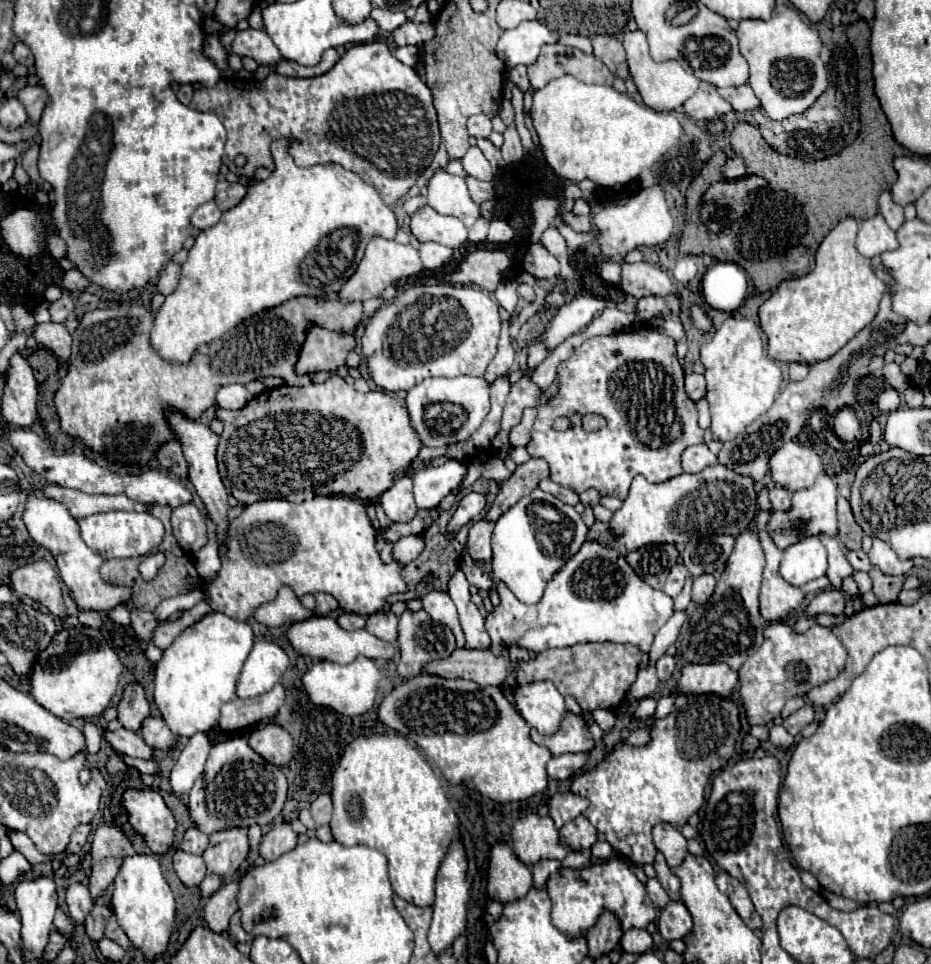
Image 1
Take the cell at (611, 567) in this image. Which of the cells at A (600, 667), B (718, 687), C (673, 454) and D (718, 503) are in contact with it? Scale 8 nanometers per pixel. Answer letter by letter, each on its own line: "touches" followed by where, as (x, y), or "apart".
A: touches (591, 642)
B: apart
C: apart
D: touches (620, 546)

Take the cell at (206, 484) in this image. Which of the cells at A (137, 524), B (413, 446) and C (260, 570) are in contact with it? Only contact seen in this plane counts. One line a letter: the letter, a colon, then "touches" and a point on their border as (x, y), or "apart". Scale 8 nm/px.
A: apart
B: touches (223, 484)
C: touches (226, 533)

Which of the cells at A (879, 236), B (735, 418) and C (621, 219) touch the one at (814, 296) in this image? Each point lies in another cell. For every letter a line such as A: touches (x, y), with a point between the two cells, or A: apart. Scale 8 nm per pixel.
A: touches (855, 246)
B: touches (771, 356)
C: apart

